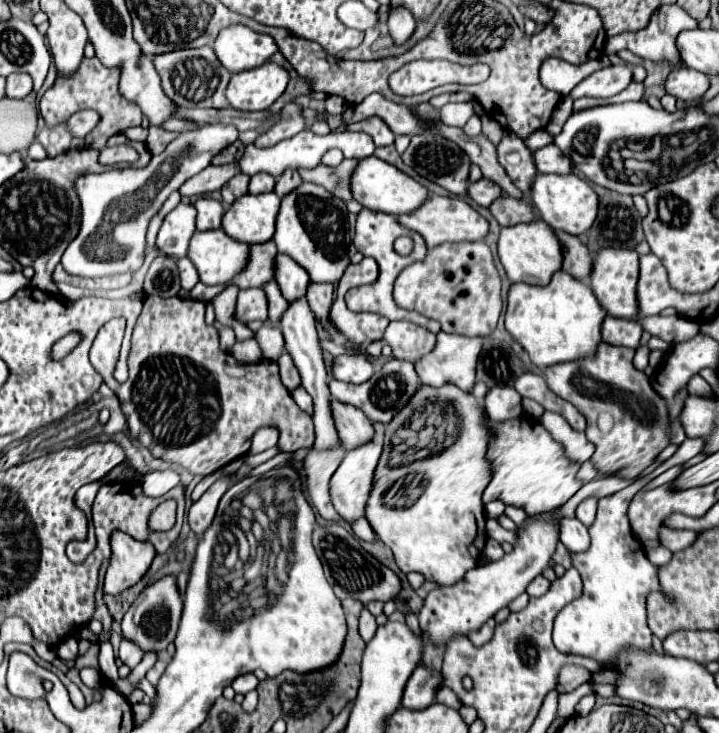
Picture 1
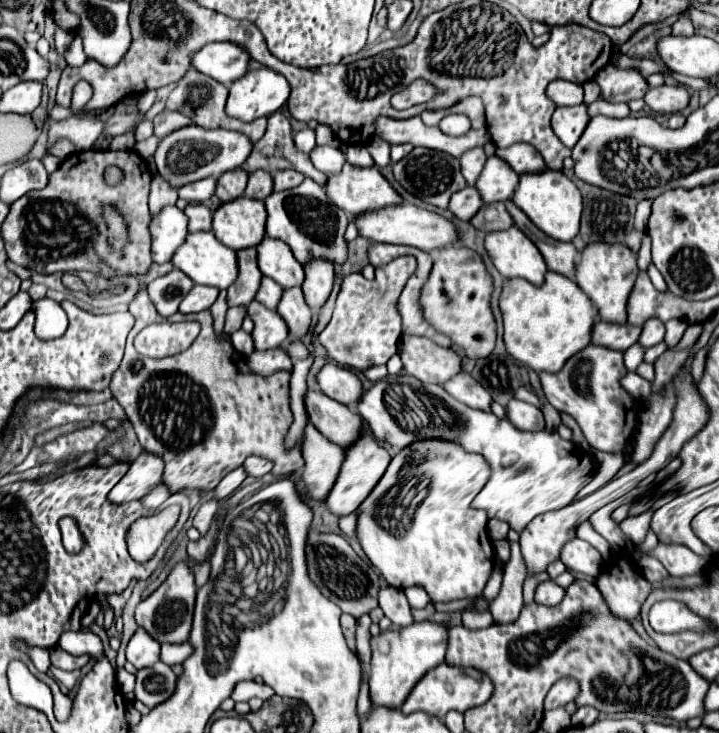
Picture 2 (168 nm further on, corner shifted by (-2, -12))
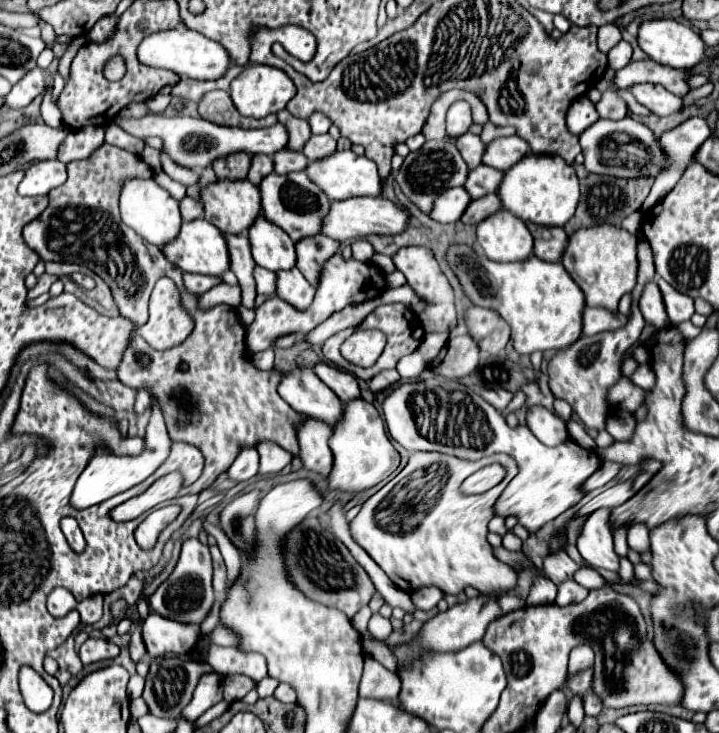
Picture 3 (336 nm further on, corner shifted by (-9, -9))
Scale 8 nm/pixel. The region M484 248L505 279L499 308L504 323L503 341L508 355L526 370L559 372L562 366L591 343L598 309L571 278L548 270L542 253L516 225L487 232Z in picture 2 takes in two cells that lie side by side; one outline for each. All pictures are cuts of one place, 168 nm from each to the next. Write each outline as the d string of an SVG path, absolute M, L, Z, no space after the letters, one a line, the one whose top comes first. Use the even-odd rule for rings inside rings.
M516 225L485 233L484 248L504 279L526 279L534 285L544 283L549 270L542 253Z
M546 272L544 283L534 285L526 279L505 279L499 308L504 323L503 341L508 355L526 370L536 373L559 372L562 366L591 343L591 331L598 309L571 278Z

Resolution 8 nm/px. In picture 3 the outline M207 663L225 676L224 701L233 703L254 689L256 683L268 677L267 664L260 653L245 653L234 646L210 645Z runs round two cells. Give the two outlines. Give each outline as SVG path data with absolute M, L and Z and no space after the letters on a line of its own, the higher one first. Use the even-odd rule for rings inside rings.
M210 645L207 663L223 676L241 674L259 683L268 677L267 664L260 653L245 653L234 646Z
M232 674L225 676L224 679L224 701L233 703L234 701L243 700L243 697L254 689L256 682L251 677L241 674Z

